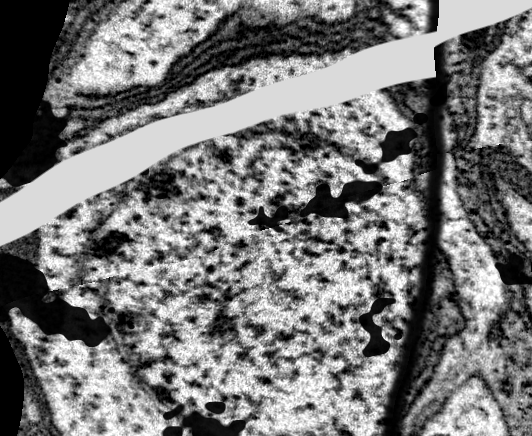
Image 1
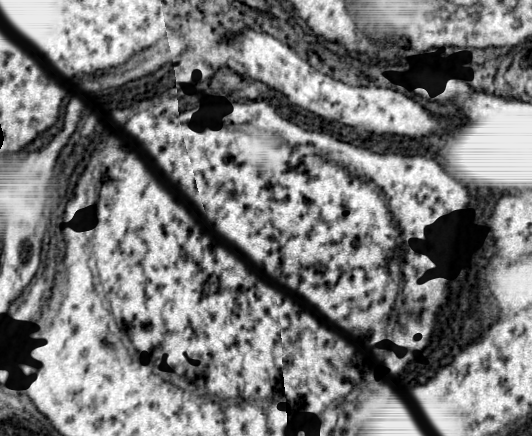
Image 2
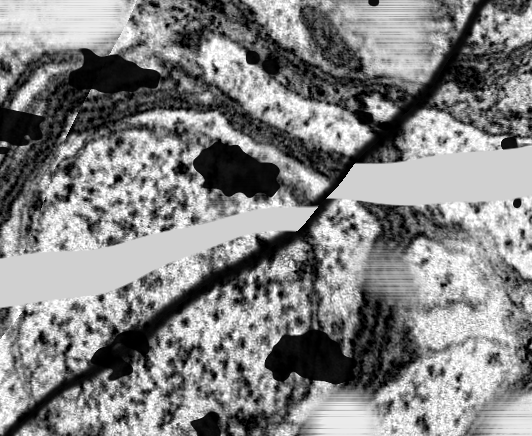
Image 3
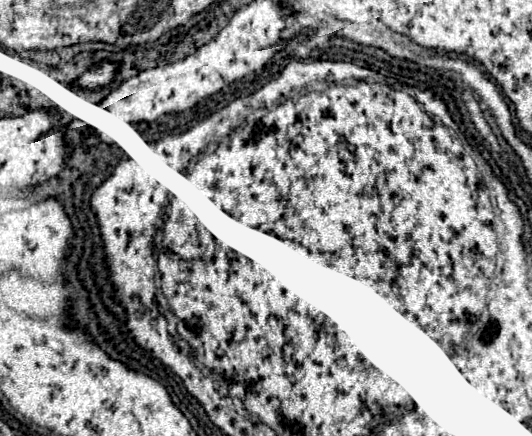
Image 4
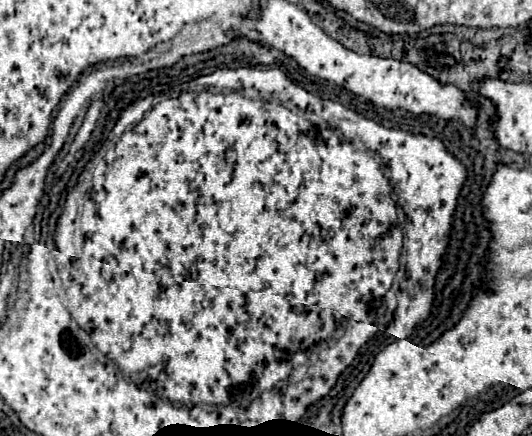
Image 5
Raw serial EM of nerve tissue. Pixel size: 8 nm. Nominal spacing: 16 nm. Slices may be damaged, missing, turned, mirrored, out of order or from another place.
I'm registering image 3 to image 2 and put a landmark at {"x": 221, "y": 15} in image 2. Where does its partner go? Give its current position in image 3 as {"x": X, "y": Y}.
{"x": 176, "y": 12}

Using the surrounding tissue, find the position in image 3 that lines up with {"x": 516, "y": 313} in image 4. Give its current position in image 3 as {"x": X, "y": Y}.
{"x": 1, "y": 403}

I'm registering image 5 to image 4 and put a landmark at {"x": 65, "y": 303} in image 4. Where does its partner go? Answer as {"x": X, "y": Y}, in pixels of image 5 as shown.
{"x": 494, "y": 268}

